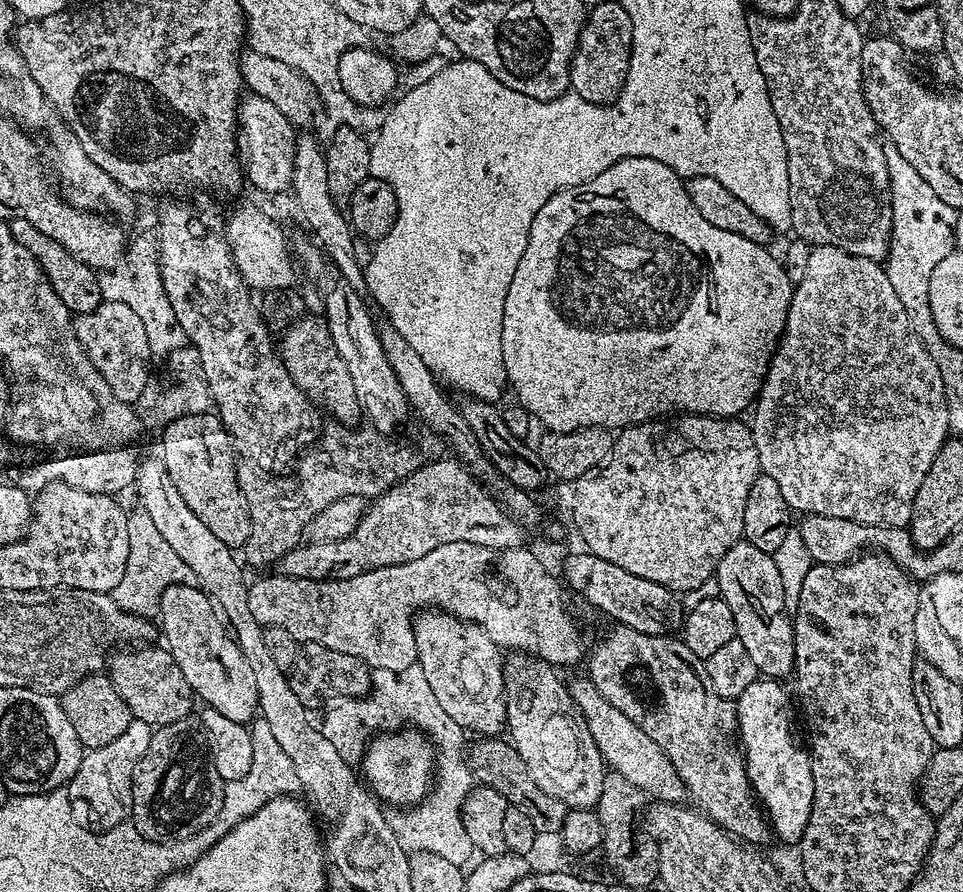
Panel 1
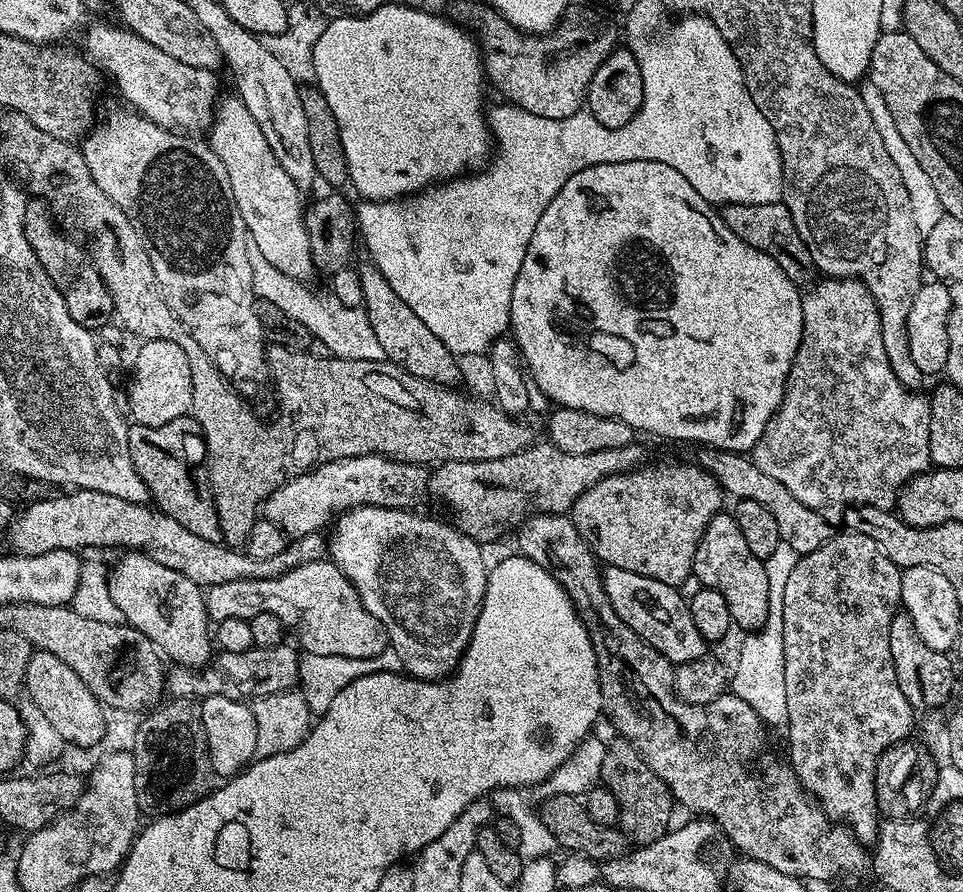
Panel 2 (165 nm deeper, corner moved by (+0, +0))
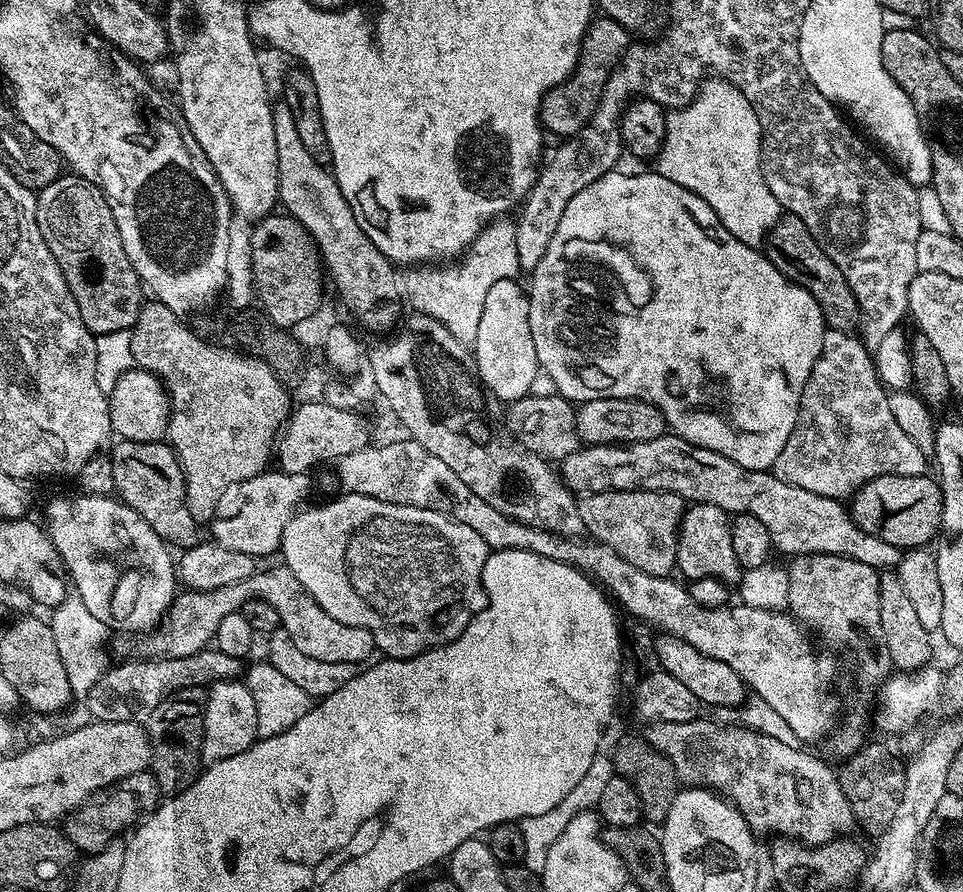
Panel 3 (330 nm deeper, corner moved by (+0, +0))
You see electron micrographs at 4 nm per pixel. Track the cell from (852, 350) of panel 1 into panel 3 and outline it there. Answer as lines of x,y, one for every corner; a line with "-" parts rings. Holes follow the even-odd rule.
829,331
824,338
824,349
820,351
820,359
813,370
812,376
808,379
808,385
804,388
804,396
800,400
800,419
796,421
796,428
790,434
782,454
778,454
774,465
774,474
782,482
790,482
794,486
802,486
802,490
810,490
814,494
823,496
835,496
837,498
848,498
857,492
866,482
870,482
879,476
923,476
926,468
926,455
910,440
909,435
899,426
898,421
894,418
894,413
890,410
888,401
889,393
883,384
880,383
880,375
876,372
876,361
873,353
864,349
865,343
855,335
847,332

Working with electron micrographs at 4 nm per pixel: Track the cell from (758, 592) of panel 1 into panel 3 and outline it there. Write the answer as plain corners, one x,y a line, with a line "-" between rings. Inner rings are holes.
693,503
680,520
680,534
676,538
676,568
691,582
713,576
729,586
739,585
742,569
730,542
730,516
718,506

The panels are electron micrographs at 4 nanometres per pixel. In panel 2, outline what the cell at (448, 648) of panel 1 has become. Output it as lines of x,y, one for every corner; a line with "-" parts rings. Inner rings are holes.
367,506
349,508
335,521
336,533
333,534
332,540
330,536
330,560
331,563
337,564
341,568
346,579
355,586
366,610
370,610
370,614
374,614
374,618
378,618
378,622
388,631
389,645
398,654
398,658
402,658
404,672
417,680
436,682
447,677
459,665
461,656
468,648
468,643
472,641
472,631
476,620
480,617
480,608
484,604
488,568
486,563
484,564
484,552
480,549
483,547
477,541
471,540
466,533
457,531
451,523
442,524
438,520
431,520
428,516
415,516
416,514
415,511
403,508
369,508

